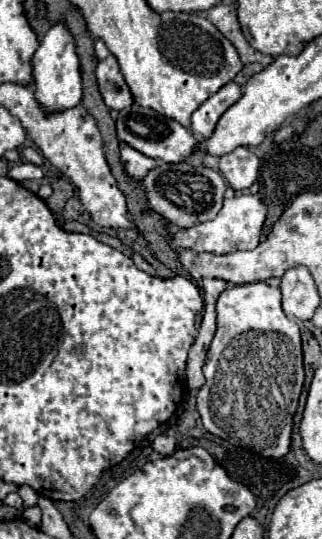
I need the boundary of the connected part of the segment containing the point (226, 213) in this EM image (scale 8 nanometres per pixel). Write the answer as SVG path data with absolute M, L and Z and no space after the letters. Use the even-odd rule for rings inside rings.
M236 195L232 199L224 199L224 207L216 215L216 219L194 225L190 229L178 229L170 237L170 243L176 251L192 249L196 253L216 253L216 255L228 255L242 249L254 249L260 243L264 219L266 219L266 207L256 195Z

